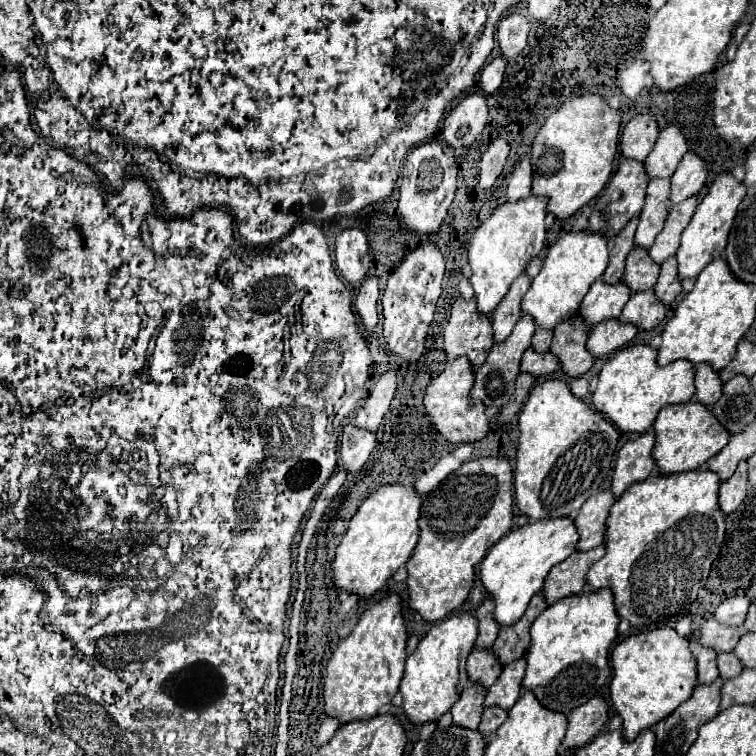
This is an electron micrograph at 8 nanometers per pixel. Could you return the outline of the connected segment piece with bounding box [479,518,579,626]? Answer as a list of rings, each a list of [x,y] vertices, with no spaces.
[[[545,518],[509,532],[489,550],[479,564],[479,574],[487,594],[495,602],[493,616],[497,624],[513,626],[523,616],[531,596],[541,590],[549,570],[575,552],[577,540],[579,534],[571,518]]]

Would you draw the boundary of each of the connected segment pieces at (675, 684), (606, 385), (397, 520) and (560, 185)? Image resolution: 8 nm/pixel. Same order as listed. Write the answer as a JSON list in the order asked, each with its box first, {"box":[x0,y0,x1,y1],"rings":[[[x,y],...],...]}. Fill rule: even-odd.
[{"box":[609,628,697,740],"rings":[[[659,628],[635,634],[613,648],[613,678],[609,684],[609,696],[613,710],[623,720],[625,740],[635,740],[641,730],[655,726],[691,696],[697,684],[695,666],[697,664],[689,650],[689,640],[679,636],[673,628]]]},{"box":[593,346,695,432],"rings":[[[629,346],[611,354],[599,372],[597,390],[593,392],[593,408],[605,414],[621,432],[649,432],[659,410],[665,406],[685,404],[693,398],[695,366],[687,360],[677,360],[665,368],[657,366],[657,352],[649,346]]]},{"box":[331,484,421,598],"rings":[[[387,484],[373,492],[359,506],[335,550],[331,564],[331,582],[337,590],[357,594],[359,598],[373,596],[395,572],[403,566],[419,540],[419,510],[421,498],[411,486]]]},{"box":[531,94,619,220],"rings":[[[587,94],[565,102],[545,120],[545,124],[537,132],[531,150],[531,194],[549,198],[547,212],[553,214],[557,220],[571,218],[607,184],[617,152],[619,124],[619,112],[613,112],[601,96]]]}]

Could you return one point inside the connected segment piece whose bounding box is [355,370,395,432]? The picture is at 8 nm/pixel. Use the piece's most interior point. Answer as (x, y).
(369, 416)

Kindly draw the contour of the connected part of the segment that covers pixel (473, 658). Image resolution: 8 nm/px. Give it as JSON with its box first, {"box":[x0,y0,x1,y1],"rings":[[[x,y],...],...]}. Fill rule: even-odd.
{"box":[467,650,501,688],"rings":[[[473,650],[467,658],[467,676],[473,684],[489,688],[501,674],[501,664],[489,650]]]}

